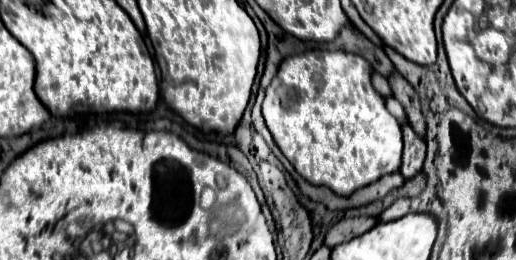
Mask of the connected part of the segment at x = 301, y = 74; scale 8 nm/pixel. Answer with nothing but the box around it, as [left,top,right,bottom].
[262,50,402,196]

